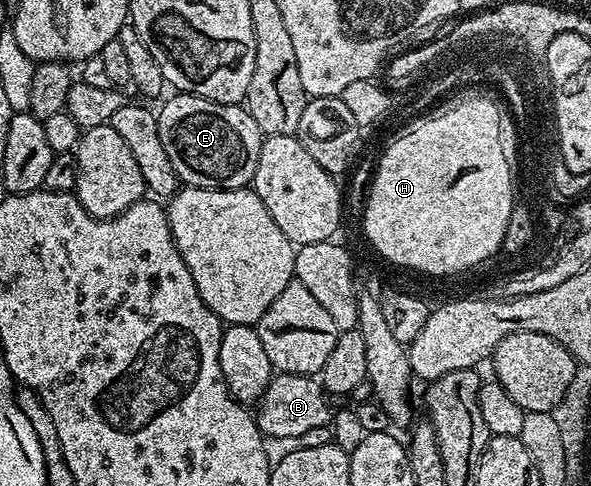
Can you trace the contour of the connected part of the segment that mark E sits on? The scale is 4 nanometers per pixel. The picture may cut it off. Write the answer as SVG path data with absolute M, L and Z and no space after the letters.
M191 94L170 96L156 112L156 125L158 138L162 138L162 150L166 150L166 158L170 158L170 166L174 166L181 185L190 188L248 188L258 170L258 154L266 137L258 130L258 122L254 122L247 107L219 104Z

